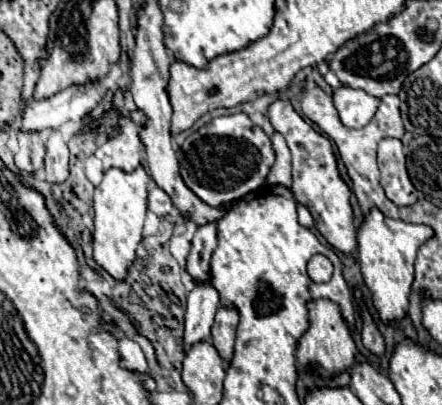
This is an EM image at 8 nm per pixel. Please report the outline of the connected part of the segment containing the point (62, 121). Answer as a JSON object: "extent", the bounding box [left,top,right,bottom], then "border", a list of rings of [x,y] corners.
{"extent":[18,81,102,142],"border":[[[98,81],[88,83],[88,85],[74,85],[74,87],[68,87],[68,89],[60,91],[60,93],[56,93],[56,95],[50,97],[50,99],[44,99],[44,101],[28,101],[26,107],[24,107],[24,111],[22,111],[18,129],[24,131],[24,133],[37,131],[44,142],[48,140],[53,131],[58,129],[63,131],[63,139],[65,142],[68,142],[71,136],[80,129],[82,119],[84,119],[100,101],[102,101],[102,93],[100,93],[100,89],[98,89]]]}

